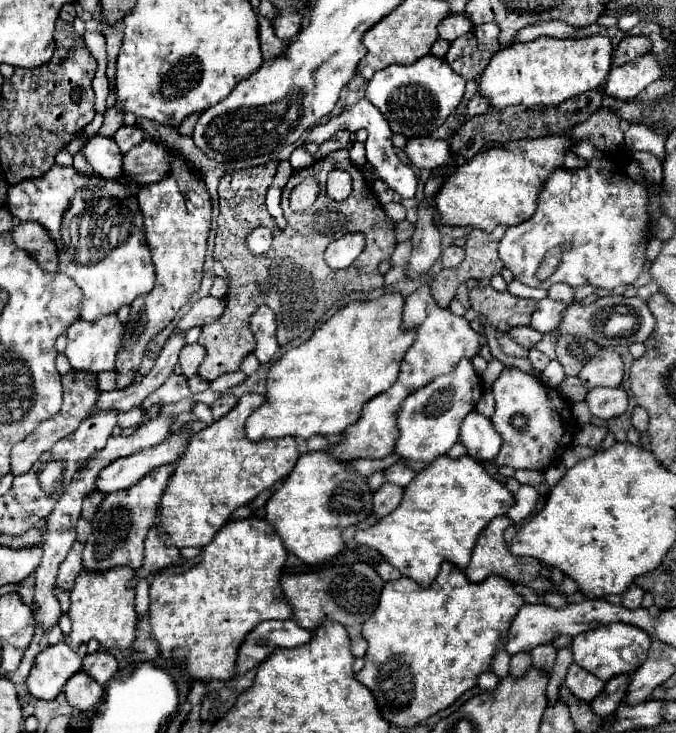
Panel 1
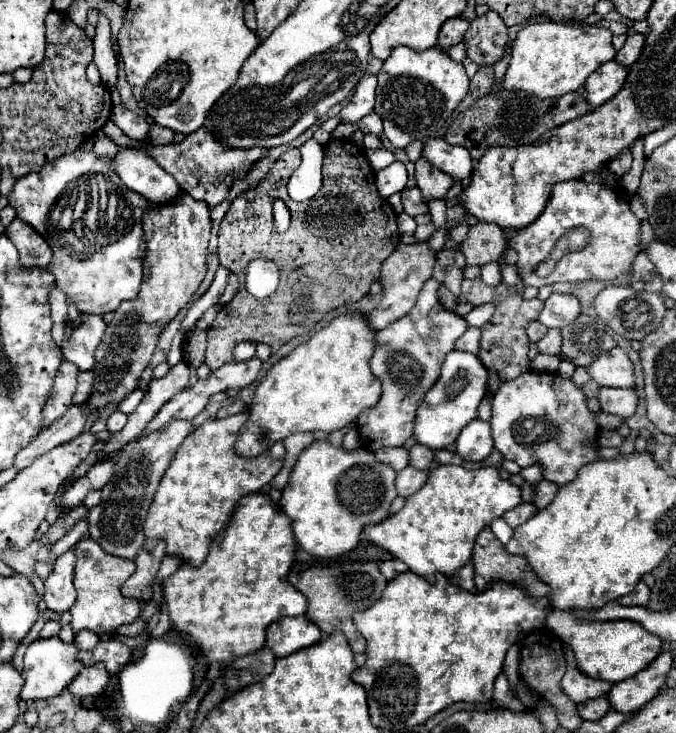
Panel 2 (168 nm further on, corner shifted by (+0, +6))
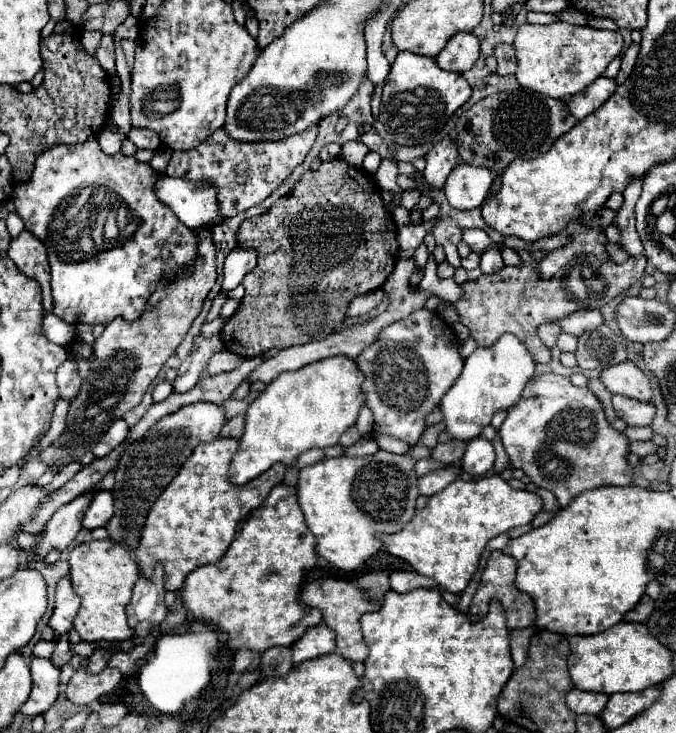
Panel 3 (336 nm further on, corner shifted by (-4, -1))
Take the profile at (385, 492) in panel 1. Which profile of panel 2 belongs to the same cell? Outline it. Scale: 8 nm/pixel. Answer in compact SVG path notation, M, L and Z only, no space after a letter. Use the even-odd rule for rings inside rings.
M403 468L401 472L397 472L397 478L395 478L395 486L397 486L397 494L407 498L411 494L415 494L421 484L427 480L427 470L425 472L417 472L415 468Z

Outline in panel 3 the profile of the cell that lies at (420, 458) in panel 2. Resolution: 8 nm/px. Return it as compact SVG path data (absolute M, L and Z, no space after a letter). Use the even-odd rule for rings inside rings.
M451 439L449 443L439 443L435 449L433 449L433 459L441 461L443 465L451 465L451 463L459 463L463 453L465 453L465 441L459 441L459 439Z

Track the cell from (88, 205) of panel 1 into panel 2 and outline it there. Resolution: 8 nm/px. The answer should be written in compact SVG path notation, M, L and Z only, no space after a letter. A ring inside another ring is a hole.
M73 152L45 164L39 172L21 176L11 194L9 204L17 210L17 218L41 232L53 250L49 272L57 280L57 288L67 294L67 300L79 308L79 312L107 314L113 312L123 300L133 300L139 294L143 282L143 258L147 242L143 236L141 216L149 208L149 202L121 184L119 176L109 166L109 156L95 156L93 152Z

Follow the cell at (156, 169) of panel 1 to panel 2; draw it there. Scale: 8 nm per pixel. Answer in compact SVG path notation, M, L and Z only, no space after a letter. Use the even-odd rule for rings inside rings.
M199 128L197 132L185 136L185 140L179 144L155 146L147 140L143 144L143 150L165 172L169 172L187 194L191 194L195 200L205 200L209 206L219 204L227 196L231 182L237 176L243 176L251 168L253 162L257 162L261 156L267 154L267 150L263 150L263 148L235 150L235 148L225 148L223 144L215 144L215 140L205 132L205 128Z

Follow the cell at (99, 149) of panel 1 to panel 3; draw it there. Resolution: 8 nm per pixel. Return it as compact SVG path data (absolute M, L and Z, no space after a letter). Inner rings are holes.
M163 175L159 177L155 191L189 229L209 229L225 219L217 205L217 189L209 181L193 183Z

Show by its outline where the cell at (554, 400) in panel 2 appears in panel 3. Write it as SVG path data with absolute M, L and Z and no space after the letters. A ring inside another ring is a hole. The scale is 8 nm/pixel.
M547 373L541 377L535 377L527 391L523 393L521 401L507 411L507 419L503 421L499 429L503 447L511 459L511 463L525 471L525 475L541 489L551 491L561 507L567 507L577 495L589 489L605 487L605 485L629 485L633 483L633 467L627 463L629 439L615 431L607 419L601 401L587 389L587 387L575 387L567 377Z

